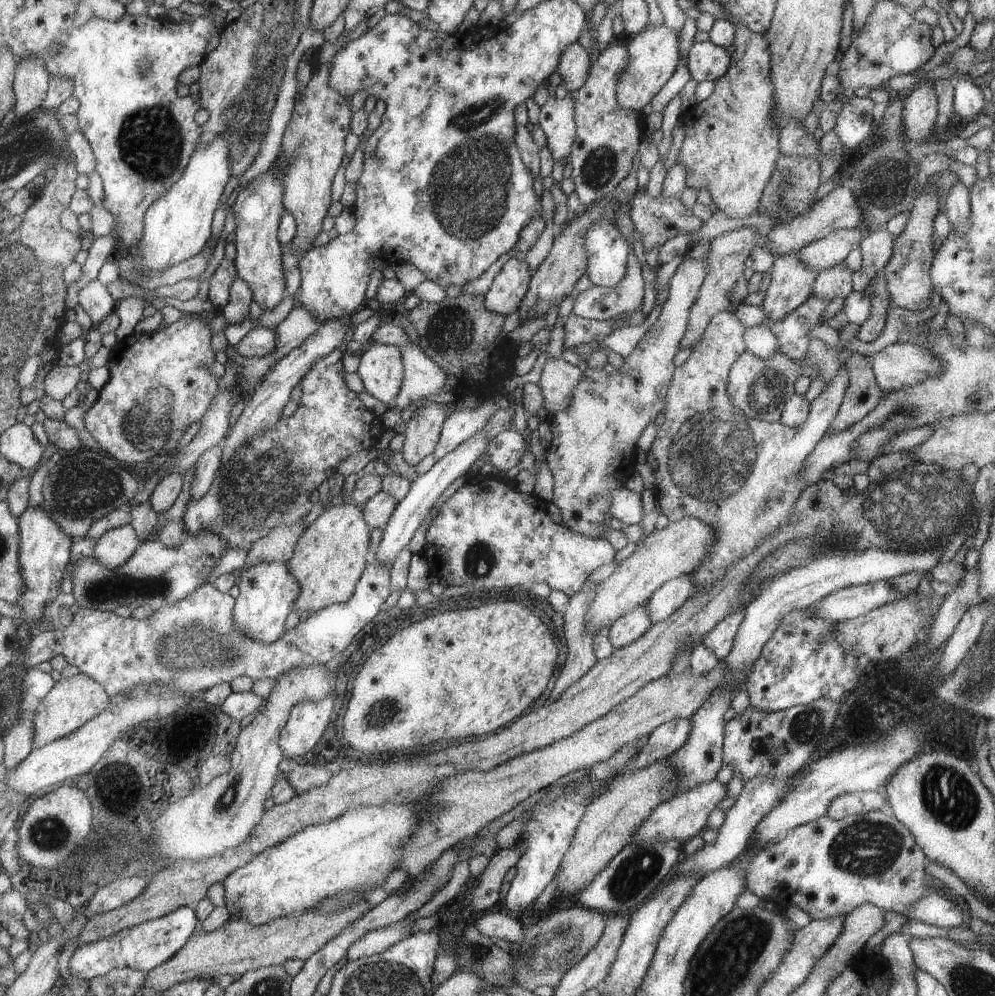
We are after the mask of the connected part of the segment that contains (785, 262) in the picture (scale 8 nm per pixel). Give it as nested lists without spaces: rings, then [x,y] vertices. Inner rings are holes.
[[[798,253],[777,256],[770,271],[770,285],[762,302],[766,318],[776,322],[784,320],[813,294],[816,284],[816,270],[808,270]]]

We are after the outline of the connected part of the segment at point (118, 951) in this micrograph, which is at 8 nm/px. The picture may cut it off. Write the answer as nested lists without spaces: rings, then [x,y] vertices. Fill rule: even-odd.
[[[181,907],[162,918],[120,930],[110,938],[82,946],[77,944],[69,963],[70,974],[82,980],[92,980],[118,968],[132,968],[148,973],[172,958],[198,930],[200,922],[193,907]]]

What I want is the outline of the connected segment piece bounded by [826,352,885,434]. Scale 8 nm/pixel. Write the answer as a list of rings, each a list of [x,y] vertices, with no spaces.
[[[850,354],[846,360],[846,370],[850,376],[848,388],[837,418],[834,418],[826,434],[838,434],[850,428],[852,424],[860,422],[864,416],[868,416],[884,398],[884,391],[876,382],[871,359],[866,355]]]

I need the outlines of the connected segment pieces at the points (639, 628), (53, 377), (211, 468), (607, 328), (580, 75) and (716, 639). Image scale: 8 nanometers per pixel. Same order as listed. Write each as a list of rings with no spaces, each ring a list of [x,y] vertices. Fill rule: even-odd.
[[[644,604],[618,618],[609,628],[608,639],[614,649],[624,648],[638,640],[652,625]]]
[[[55,361],[52,370],[46,374],[43,381],[45,394],[59,401],[64,400],[72,390],[76,389],[82,371],[78,365],[60,366]]]
[[[222,445],[208,448],[194,465],[194,475],[190,484],[191,498],[202,498],[210,490],[214,477],[222,466]]]
[[[570,314],[568,318],[565,319],[563,344],[564,348],[570,348],[572,350],[576,348],[576,346],[580,346],[580,344],[590,344],[590,342],[599,343],[618,326],[618,324],[616,324],[616,318],[606,320],[606,322],[600,322]]]
[[[576,42],[564,49],[560,59],[556,66],[556,72],[561,76],[560,82],[568,93],[578,92],[586,84],[593,63],[590,50]]]
[[[738,610],[724,617],[724,620],[710,630],[705,638],[702,638],[702,646],[706,646],[708,650],[712,650],[716,654],[718,660],[722,660],[729,656],[733,650],[734,640],[737,638],[738,630],[744,620],[744,610]]]

